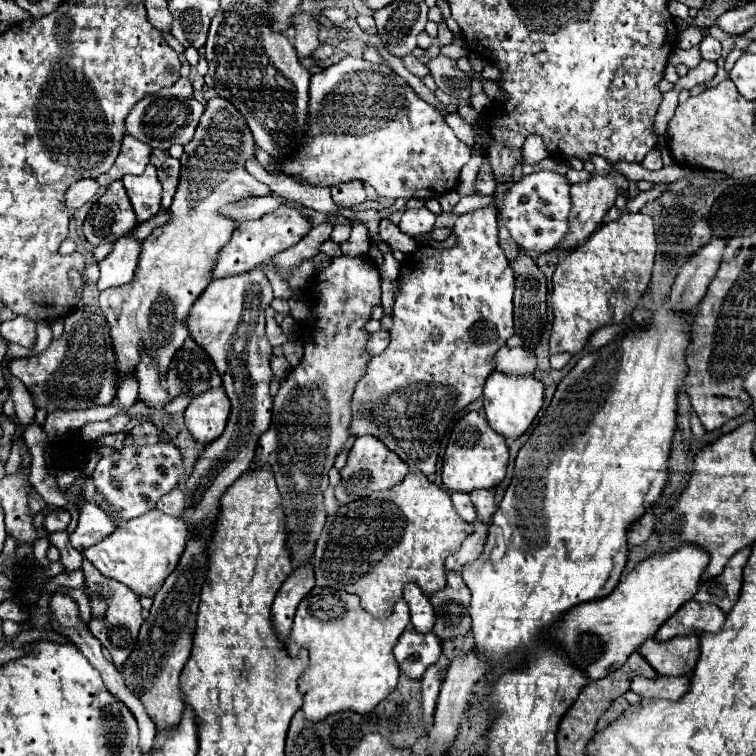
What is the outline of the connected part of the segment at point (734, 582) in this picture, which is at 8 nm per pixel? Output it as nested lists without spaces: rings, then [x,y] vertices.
[[[750,546],[736,552],[730,562],[726,564],[724,572],[708,578],[700,584],[700,590],[696,592],[696,602],[710,602],[720,606],[724,612],[730,612],[730,608],[736,604],[742,588],[742,572],[750,558]]]

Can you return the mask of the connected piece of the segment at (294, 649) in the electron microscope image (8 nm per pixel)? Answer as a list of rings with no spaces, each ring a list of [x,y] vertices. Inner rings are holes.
[[[314,586],[300,602],[292,632],[286,640],[290,656],[298,656],[302,648],[310,654],[310,666],[300,676],[298,686],[304,696],[302,712],[310,722],[322,722],[338,712],[372,712],[398,682],[398,664],[392,656],[396,640],[402,636],[410,622],[408,604],[400,600],[388,620],[376,620],[362,610],[354,594],[338,592],[332,588]]]

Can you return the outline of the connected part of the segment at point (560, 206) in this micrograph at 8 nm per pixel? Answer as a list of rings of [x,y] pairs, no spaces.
[[[538,170],[532,174],[524,174],[522,180],[514,182],[502,196],[502,206],[498,208],[500,216],[498,222],[508,228],[510,238],[528,254],[542,254],[554,250],[564,236],[568,234],[568,216],[572,210],[572,198],[570,198],[570,182],[566,176],[552,172],[552,170]]]

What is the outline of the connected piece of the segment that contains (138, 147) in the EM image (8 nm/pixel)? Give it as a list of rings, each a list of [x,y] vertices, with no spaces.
[[[126,134],[124,140],[122,140],[122,150],[114,162],[114,166],[96,178],[96,182],[100,186],[110,186],[114,180],[120,180],[124,174],[140,174],[144,172],[144,168],[148,166],[150,162],[150,154],[152,154],[152,148],[148,148],[148,144],[136,140],[134,136]]]

